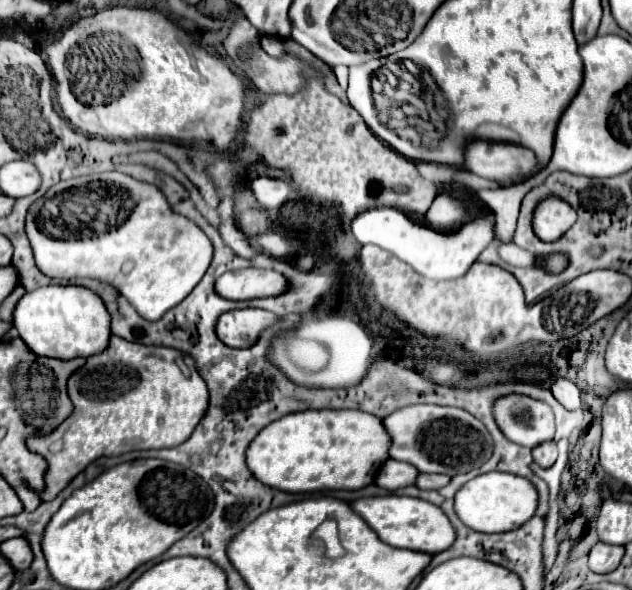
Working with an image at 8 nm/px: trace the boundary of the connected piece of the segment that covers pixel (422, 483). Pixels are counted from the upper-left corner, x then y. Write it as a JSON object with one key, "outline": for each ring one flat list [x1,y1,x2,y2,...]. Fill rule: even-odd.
{"outline":[[421,473,419,477,417,477,417,487,419,489,441,489,441,487,445,487,447,483,451,481,451,477,447,477,447,475,427,475,427,473]]}

